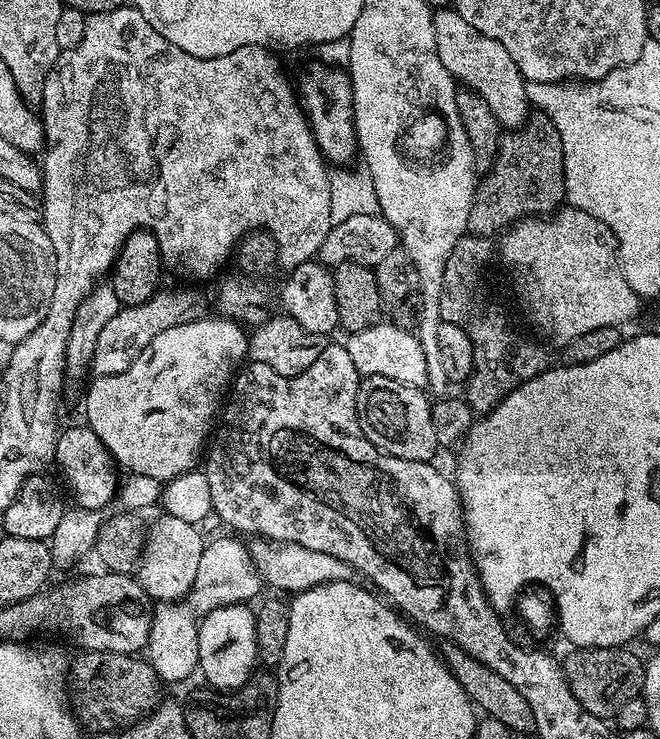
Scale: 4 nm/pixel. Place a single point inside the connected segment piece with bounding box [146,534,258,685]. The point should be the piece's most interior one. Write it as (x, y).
(226, 569)

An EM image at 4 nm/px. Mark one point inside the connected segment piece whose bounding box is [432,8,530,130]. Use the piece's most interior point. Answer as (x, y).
(480, 64)

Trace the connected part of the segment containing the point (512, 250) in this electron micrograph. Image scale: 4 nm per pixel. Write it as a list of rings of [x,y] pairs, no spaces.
[[[564,206],[547,218],[520,220],[499,237],[498,256],[504,259],[512,275],[516,296],[529,322],[545,336],[545,341],[567,342],[578,338],[578,334],[587,334],[589,330],[598,330],[602,326],[624,326],[627,320],[634,319],[640,312],[642,300],[630,282],[626,282],[620,269],[618,245],[612,228],[577,208]]]

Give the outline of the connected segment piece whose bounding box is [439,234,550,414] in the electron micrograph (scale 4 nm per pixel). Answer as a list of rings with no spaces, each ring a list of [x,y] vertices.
[[[465,234],[450,251],[442,279],[439,319],[458,326],[470,338],[472,347],[472,375],[466,381],[466,400],[477,413],[487,414],[517,388],[550,367],[548,352],[543,343],[535,344],[512,329],[506,313],[488,289],[488,267],[494,260],[491,239]]]

